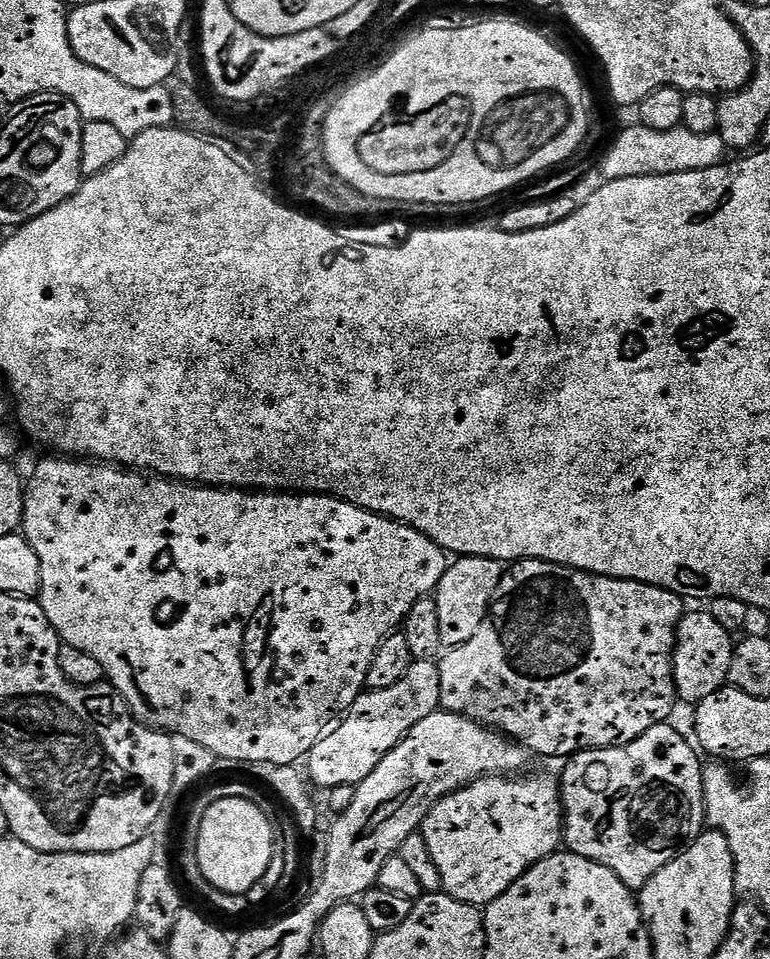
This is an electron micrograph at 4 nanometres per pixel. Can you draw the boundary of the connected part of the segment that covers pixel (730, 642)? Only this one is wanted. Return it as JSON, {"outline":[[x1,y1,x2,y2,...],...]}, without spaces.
{"outline":[[707,610,700,612,685,611,676,627,676,647,672,650,672,669,676,694,681,701,689,706,695,706,710,694,729,683,732,675,732,654,734,651,734,636,724,629,719,622,714,622]]}

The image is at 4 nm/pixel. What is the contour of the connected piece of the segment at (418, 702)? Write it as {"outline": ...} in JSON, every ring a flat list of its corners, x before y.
{"outline":[[417,659,402,682,365,691,353,702,343,719,331,730,325,731,320,741,308,751,307,779,317,789,361,784,366,777,374,774,378,762,382,762,394,746,407,738,411,728,439,708,440,669,431,659]]}

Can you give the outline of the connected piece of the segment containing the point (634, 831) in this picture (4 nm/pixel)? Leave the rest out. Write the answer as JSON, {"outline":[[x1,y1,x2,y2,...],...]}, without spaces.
{"outline":[[665,722,654,726,650,730,646,730,646,734,642,734,638,738,634,738,634,742,623,744,617,748,591,748,588,752,578,752,574,756,567,757,564,768,564,776,562,775,562,803,564,805,564,826,562,829,562,844,567,851,578,854,582,858,590,858,590,862,598,862,602,866,606,866,614,874,618,874,618,878,627,888,639,890,650,882,650,878,654,878,654,874,658,874,658,870,662,870,662,866,669,864,675,856,679,856,692,841,697,840,700,833,706,828,706,809,704,807,704,768,700,760,696,757,697,749,690,743,680,732,672,729,671,723]]}

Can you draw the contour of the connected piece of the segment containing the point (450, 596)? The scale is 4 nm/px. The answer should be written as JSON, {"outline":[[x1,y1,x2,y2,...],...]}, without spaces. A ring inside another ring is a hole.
{"outline":[[461,556,449,563,434,593,438,606,438,627,445,649,457,648,478,634,478,626,482,626,488,617,488,610,496,599,496,591,505,571,501,561,492,560,488,556]]}

